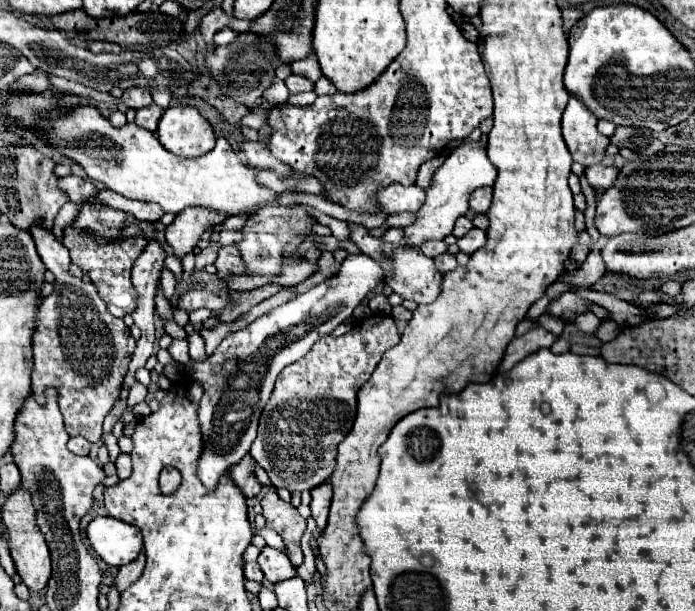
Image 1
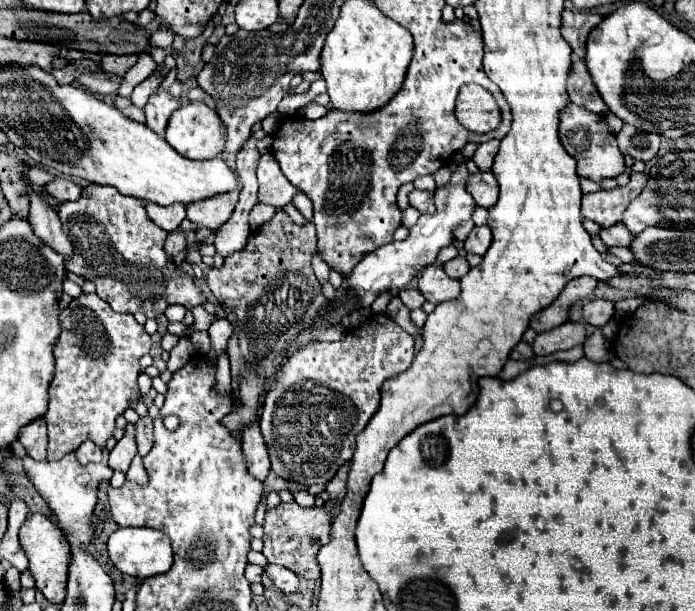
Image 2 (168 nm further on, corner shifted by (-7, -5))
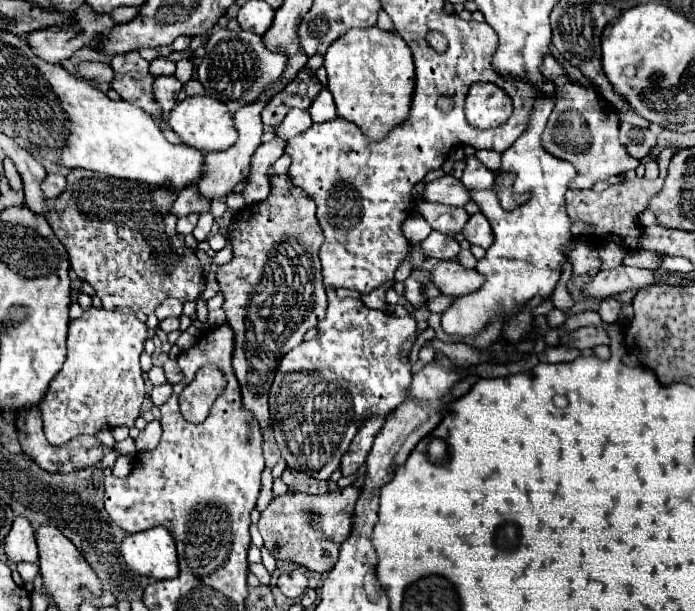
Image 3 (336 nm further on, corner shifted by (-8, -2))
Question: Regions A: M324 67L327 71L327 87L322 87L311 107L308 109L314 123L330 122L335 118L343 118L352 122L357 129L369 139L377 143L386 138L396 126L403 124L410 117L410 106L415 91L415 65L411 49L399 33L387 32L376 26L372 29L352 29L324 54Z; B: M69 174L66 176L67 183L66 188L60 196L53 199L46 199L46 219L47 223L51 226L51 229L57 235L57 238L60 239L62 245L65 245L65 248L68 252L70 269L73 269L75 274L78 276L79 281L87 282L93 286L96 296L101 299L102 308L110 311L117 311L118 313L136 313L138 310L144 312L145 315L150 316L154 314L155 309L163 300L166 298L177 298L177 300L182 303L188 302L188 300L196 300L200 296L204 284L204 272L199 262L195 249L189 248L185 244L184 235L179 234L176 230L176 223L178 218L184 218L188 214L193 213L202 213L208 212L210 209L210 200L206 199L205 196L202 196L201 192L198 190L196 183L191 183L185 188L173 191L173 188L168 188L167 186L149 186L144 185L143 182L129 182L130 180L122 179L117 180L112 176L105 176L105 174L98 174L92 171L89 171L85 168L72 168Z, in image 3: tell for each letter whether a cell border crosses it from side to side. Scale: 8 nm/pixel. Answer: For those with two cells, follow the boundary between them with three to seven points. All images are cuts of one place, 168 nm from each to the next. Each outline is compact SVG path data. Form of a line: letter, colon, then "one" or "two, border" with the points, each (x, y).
A: two, border (326, 87), (333, 98), (335, 113), (338, 117)
B: two, border (178, 191), (171, 207), (171, 212), (178, 217)

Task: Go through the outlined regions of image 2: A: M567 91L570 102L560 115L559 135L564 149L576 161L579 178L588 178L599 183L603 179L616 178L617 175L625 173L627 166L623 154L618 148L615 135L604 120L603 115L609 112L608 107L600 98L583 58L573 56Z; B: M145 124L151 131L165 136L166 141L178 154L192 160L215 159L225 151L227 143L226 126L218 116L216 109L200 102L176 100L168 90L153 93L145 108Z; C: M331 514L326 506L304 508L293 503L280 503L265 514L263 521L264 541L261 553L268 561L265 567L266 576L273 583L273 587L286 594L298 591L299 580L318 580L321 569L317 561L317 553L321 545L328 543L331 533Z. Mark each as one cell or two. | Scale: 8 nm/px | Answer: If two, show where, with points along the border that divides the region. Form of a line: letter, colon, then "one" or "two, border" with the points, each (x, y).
A: two, border (570, 102), (573, 101), (590, 111), (598, 112), (602, 115)
B: two, border (182, 104), (169, 116), (164, 130), (165, 135)
C: two, border (268, 564), (274, 563), (287, 566), (300, 578)

